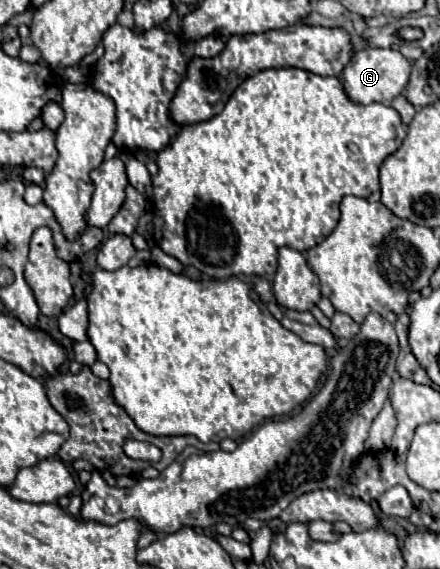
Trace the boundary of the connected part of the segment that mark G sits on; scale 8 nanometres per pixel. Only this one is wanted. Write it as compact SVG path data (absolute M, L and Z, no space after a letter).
M367 47L363 51L355 51L347 67L341 71L339 79L343 83L343 89L347 97L353 103L369 105L369 103L383 103L389 105L397 95L403 93L407 81L411 75L411 63L395 49L375 49Z

